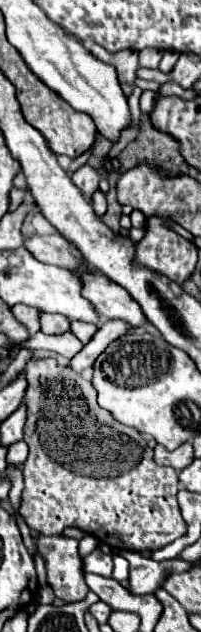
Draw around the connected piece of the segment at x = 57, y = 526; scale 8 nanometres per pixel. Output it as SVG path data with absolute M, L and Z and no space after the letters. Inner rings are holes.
M53 358L29 360L25 370L29 376L29 388L25 394L25 404L29 408L25 442L29 446L29 456L23 464L25 490L21 496L19 514L29 528L41 532L37 546L47 562L47 582L55 596L65 602L77 602L83 600L89 592L84 575L81 574L83 560L78 552L79 541L61 538L61 532L67 526L75 526L95 534L115 550L141 552L163 548L171 540L185 534L185 522L177 508L179 478L177 470L163 468L153 462L153 448L147 446L137 430L117 424L117 420L113 420L113 416L109 416L109 412L97 404L97 394L93 392L89 380L81 378L71 368L59 364Z

